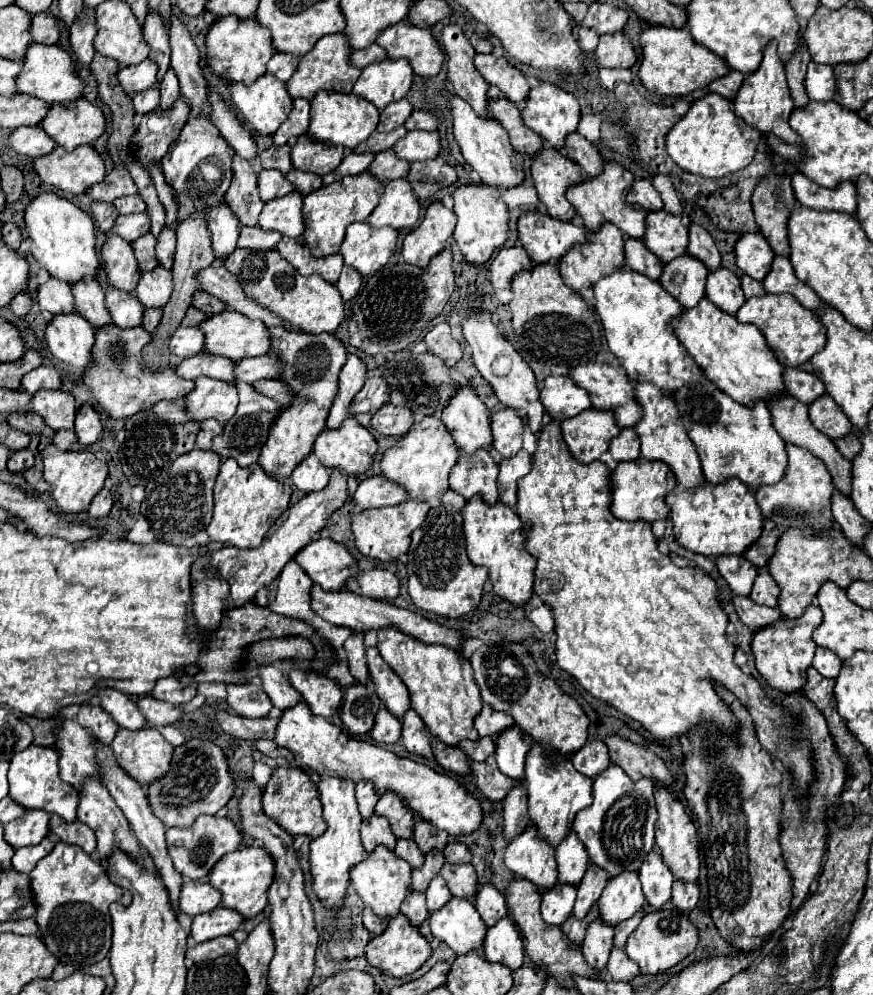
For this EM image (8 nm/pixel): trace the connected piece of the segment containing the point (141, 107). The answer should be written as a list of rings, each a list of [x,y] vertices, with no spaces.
[[[151,87],[147,91],[133,95],[133,107],[135,107],[135,113],[139,113],[139,115],[145,115],[145,113],[157,109],[157,105],[159,105],[159,89],[157,87]]]

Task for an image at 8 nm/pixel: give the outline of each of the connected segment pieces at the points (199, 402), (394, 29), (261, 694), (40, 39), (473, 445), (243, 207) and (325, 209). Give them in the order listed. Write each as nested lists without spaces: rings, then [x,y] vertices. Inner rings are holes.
[[[197,377],[195,389],[185,397],[185,413],[191,421],[217,419],[221,425],[237,411],[237,387],[233,383],[217,381],[211,377]]]
[[[399,21],[397,25],[385,27],[377,35],[375,43],[387,51],[389,59],[407,59],[415,75],[433,77],[441,69],[443,53],[431,31],[415,27],[409,21]]]
[[[253,683],[227,685],[227,705],[241,717],[265,717],[271,711],[271,701],[265,691]]]
[[[47,11],[35,13],[33,19],[31,19],[29,33],[31,33],[35,43],[53,45],[59,39],[59,25],[57,25],[57,21],[55,21],[55,17],[51,13],[47,13]]]
[[[469,383],[457,385],[455,395],[441,413],[441,421],[445,421],[453,441],[465,453],[473,453],[479,447],[487,447],[491,443],[489,409]]]
[[[233,157],[233,181],[225,193],[225,203],[237,215],[239,225],[257,225],[263,201],[257,197],[257,173],[243,157]]]
[[[367,171],[361,175],[347,175],[341,181],[331,185],[323,185],[315,193],[303,197],[303,219],[305,219],[305,233],[303,239],[313,257],[325,257],[339,253],[345,229],[349,223],[365,221],[369,213],[375,209],[383,183],[371,177]]]

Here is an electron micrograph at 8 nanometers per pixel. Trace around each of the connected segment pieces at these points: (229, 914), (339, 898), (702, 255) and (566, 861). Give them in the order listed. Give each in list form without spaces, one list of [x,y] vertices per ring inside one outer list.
[[[217,907],[211,913],[201,913],[193,917],[191,923],[191,941],[199,943],[199,941],[209,941],[211,937],[219,937],[219,935],[231,935],[233,931],[237,931],[241,927],[243,919],[237,911],[227,909],[227,907]]]
[[[321,775],[319,783],[317,783],[317,791],[323,803],[323,819],[327,823],[327,831],[311,841],[311,873],[313,873],[313,889],[317,893],[317,897],[327,905],[327,907],[341,907],[343,905],[343,897],[345,897],[345,889],[349,883],[349,869],[357,863],[363,861],[365,857],[365,849],[361,845],[359,839],[359,827],[361,827],[361,813],[357,811],[357,801],[355,801],[355,783],[351,779],[339,779],[339,777],[331,777],[331,775]]]
[[[689,223],[687,253],[701,259],[707,269],[717,269],[721,265],[721,257],[719,257],[719,251],[717,251],[711,235],[697,223]]]
[[[569,831],[569,835],[557,845],[555,857],[557,857],[559,881],[579,885],[589,865],[589,855],[587,855],[585,845],[577,839],[575,831]]]

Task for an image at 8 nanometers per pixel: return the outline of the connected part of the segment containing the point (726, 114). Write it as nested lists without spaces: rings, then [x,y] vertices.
[[[729,69],[727,75],[711,81],[709,91],[713,93],[707,93],[703,99],[693,101],[689,111],[667,133],[665,145],[669,157],[681,169],[699,177],[719,179],[747,167],[753,161],[753,155],[757,153],[757,147],[761,143],[761,133],[755,127],[747,125],[743,119],[737,121],[737,115],[733,113],[733,101],[731,101],[737,93],[737,87],[741,87],[741,81],[743,81],[743,73],[733,69]]]

